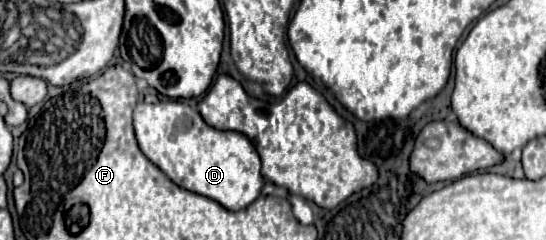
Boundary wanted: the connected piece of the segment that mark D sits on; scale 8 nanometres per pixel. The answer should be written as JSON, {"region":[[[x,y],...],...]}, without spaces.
{"region":[[[159,101],[156,105],[139,102],[134,109],[134,123],[136,123],[136,141],[140,151],[158,167],[162,169],[176,185],[204,195],[208,199],[218,201],[228,211],[240,211],[248,207],[258,195],[264,185],[260,175],[260,157],[254,145],[236,131],[218,131],[204,123],[196,108],[183,101]]]}

